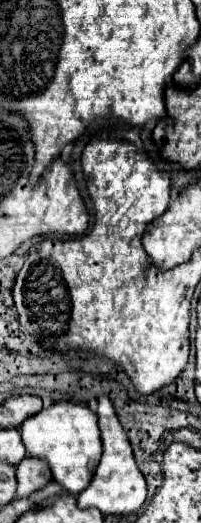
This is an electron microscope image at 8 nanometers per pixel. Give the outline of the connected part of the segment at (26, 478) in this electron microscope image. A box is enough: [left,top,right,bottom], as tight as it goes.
[17,456,51,498]

